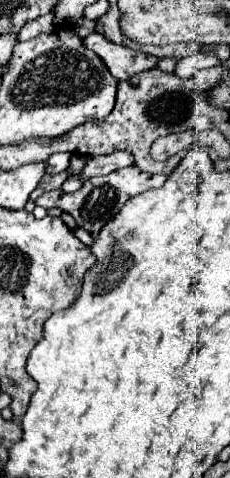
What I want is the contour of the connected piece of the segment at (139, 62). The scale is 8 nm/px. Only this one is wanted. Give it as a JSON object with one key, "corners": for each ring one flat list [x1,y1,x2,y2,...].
{"corners":[[90,32,82,40,82,44,84,44,84,48,92,50,106,64,106,68,110,70,110,74,118,82,128,80,134,74,150,70,150,68,154,68,158,64,158,58,148,56,144,52,138,52,138,50,130,50,130,48,120,46,120,44,114,44,114,42,110,42,106,36,102,36,98,32]]}

